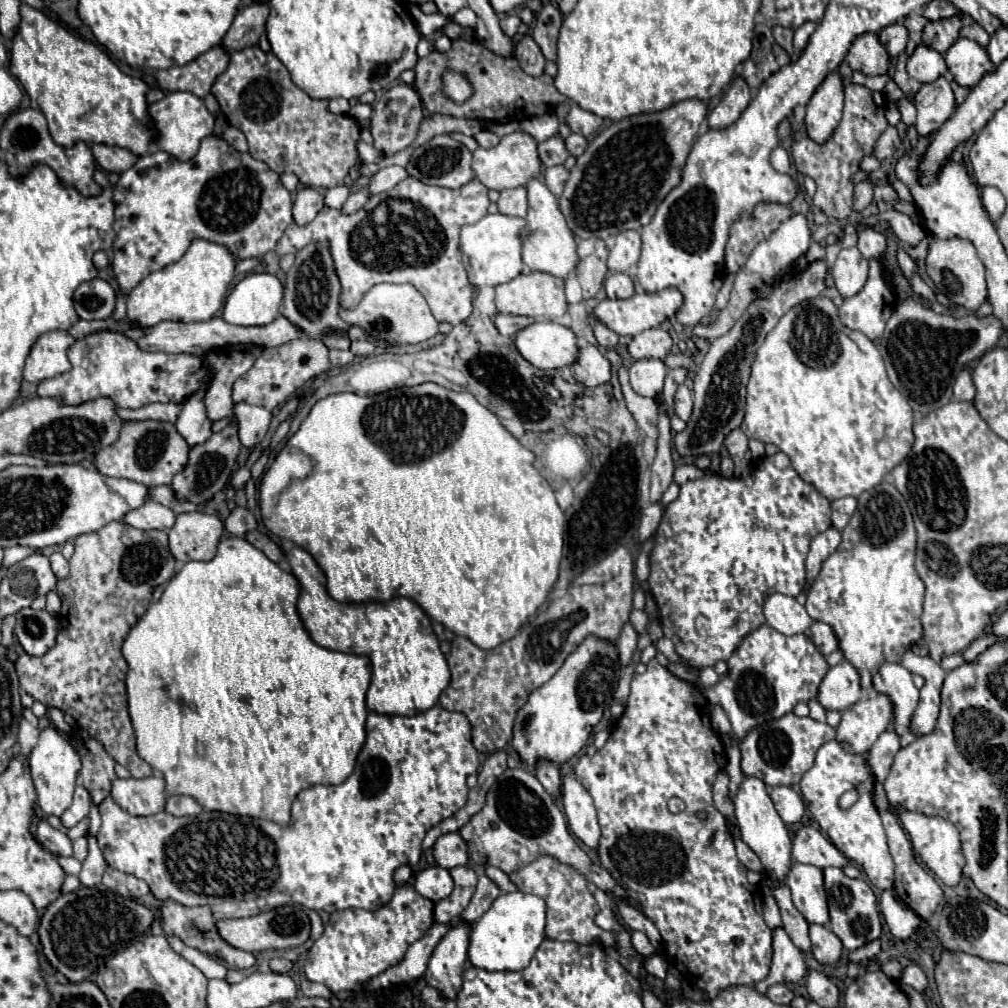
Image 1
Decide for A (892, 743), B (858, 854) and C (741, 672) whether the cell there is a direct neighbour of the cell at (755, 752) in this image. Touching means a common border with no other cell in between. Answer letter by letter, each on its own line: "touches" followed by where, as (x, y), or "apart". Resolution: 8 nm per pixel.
A: apart
B: touches (814, 759)
C: touches (749, 733)

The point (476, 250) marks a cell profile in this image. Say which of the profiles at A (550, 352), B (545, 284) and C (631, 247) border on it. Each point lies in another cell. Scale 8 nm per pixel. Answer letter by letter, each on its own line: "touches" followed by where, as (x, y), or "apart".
A: apart
B: touches (508, 280)
C: apart

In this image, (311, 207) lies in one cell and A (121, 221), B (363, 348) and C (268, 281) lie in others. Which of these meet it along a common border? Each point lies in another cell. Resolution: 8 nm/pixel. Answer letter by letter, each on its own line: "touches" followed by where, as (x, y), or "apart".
A: touches (292, 208)
B: apart
C: apart

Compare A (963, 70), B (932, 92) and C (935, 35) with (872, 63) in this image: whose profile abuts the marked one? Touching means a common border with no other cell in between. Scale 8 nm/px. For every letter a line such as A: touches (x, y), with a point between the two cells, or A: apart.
A: apart
B: apart
C: apart

